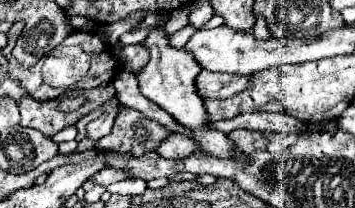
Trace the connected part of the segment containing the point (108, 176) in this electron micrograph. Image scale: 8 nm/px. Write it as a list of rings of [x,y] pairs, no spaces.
[[[103,168],[97,176],[91,176],[91,180],[95,180],[97,184],[103,184],[103,186],[109,186],[113,182],[119,182],[119,180],[127,180],[131,176],[125,174],[125,170],[117,170],[117,168]]]

